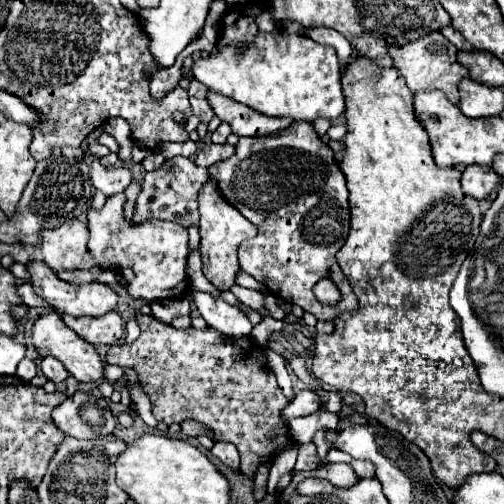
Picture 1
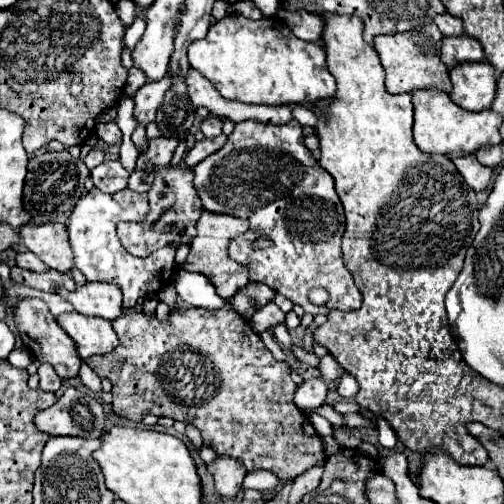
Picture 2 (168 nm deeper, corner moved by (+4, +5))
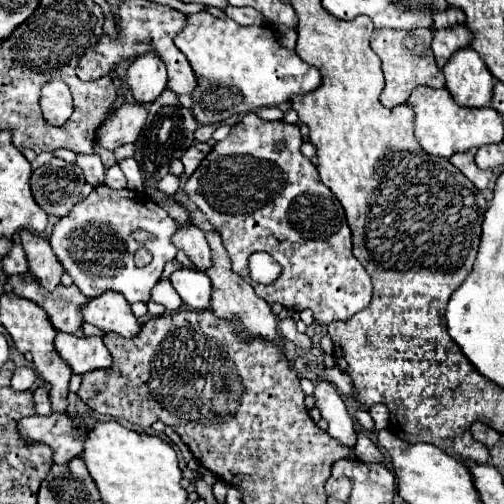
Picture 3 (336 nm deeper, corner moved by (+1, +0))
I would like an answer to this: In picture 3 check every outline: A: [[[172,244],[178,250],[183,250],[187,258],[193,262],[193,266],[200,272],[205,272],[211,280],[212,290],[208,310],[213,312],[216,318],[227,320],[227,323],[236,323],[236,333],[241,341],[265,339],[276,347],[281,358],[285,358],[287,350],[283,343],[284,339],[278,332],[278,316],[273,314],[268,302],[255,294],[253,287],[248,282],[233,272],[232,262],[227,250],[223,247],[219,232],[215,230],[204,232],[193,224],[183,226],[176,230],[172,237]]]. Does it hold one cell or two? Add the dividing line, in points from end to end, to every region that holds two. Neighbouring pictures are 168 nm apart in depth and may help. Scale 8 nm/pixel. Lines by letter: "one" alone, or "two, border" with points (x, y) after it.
A: two, border (206, 232), (205, 238), (210, 251), (211, 266), (205, 272)

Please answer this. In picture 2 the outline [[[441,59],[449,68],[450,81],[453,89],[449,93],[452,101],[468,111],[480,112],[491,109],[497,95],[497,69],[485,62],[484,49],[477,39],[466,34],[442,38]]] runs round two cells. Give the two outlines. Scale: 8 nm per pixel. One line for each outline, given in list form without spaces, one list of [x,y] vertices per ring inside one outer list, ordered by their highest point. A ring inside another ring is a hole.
[[[466,34],[442,38],[441,59],[449,69],[462,65],[462,63],[485,62],[484,49],[477,39]]]
[[[462,63],[449,69],[452,101],[468,111],[491,109],[497,95],[497,69],[490,63]]]

